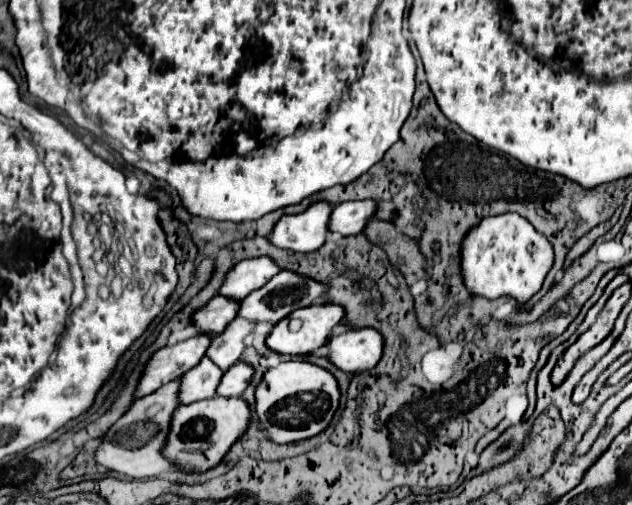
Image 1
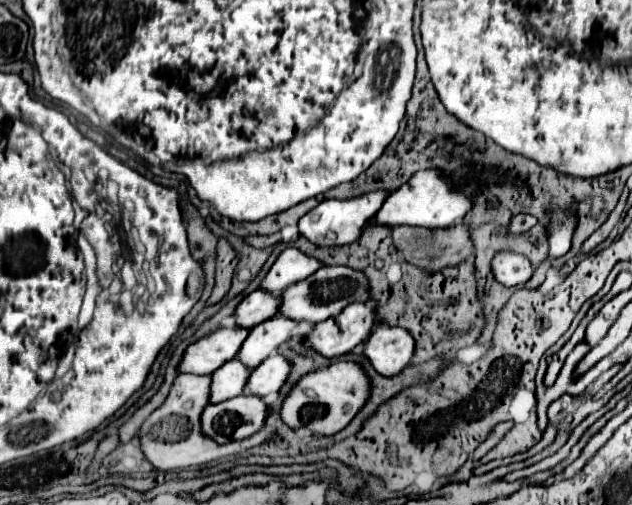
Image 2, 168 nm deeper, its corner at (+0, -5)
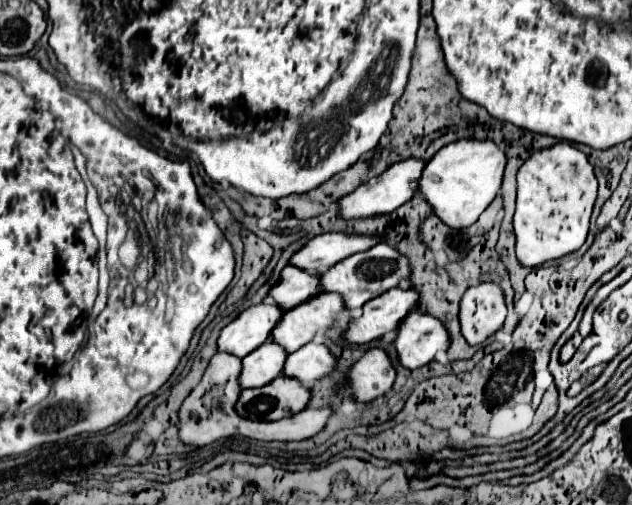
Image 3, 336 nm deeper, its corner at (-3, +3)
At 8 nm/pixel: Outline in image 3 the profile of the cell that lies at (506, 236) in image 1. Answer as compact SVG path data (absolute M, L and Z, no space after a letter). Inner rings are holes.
M558 143L552 149L534 153L518 171L518 209L513 216L518 263L534 269L580 249L588 235L596 189L598 183L588 157L570 143Z

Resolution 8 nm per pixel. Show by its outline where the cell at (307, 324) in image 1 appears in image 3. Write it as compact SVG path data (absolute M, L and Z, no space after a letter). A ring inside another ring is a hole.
M390 289L362 307L362 315L354 317L342 333L346 343L362 345L394 331L396 325L416 307L418 293L414 289Z

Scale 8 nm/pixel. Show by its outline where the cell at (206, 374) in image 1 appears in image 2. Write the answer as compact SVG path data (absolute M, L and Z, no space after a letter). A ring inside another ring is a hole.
M237 359L219 367L213 373L211 403L221 403L221 401L227 401L227 399L233 399L233 397L241 395L245 385L247 385L247 379L249 379L251 371L253 369L249 369L247 365L243 365Z

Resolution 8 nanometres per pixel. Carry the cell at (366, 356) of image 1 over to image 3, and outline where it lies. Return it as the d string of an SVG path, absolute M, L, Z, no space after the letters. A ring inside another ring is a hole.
M412 311L400 321L392 345L402 367L418 369L430 363L438 351L446 351L450 341L444 325L436 317Z

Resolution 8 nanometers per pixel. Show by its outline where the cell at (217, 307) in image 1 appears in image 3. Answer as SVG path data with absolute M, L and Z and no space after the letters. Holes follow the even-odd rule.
M284 267L280 273L278 283L270 289L268 297L274 299L274 303L286 311L292 309L300 303L304 303L308 297L318 295L316 293L316 277L318 275L308 275L296 267Z

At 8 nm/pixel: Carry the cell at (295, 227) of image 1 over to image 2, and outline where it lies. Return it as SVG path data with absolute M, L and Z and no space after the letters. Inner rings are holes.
M373 191L373 193L365 193L361 197L353 197L345 201L339 201L339 199L323 201L299 221L299 233L305 235L315 245L323 245L323 247L353 243L357 241L357 237L361 237L361 229L377 215L377 209L381 209L381 205L385 203L385 197L389 197L389 193Z

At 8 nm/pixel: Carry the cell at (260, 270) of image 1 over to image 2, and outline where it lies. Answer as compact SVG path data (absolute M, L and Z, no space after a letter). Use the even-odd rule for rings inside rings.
M287 247L269 269L261 287L269 289L271 293L281 293L281 289L287 289L289 285L313 275L321 267L325 265L321 265L315 257L309 257L295 247Z

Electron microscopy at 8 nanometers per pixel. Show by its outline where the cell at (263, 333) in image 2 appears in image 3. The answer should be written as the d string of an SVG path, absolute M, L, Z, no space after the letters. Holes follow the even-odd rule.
M336 293L310 297L280 317L276 327L270 331L270 341L280 345L286 353L292 353L308 343L318 331L326 331L326 327L334 321L334 315L340 311L342 305Z

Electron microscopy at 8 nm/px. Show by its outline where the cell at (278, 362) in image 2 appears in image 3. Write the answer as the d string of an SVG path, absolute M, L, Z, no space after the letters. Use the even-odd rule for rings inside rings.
M306 343L298 351L290 353L284 361L282 375L298 379L300 383L314 383L330 373L334 367L334 355L320 343Z

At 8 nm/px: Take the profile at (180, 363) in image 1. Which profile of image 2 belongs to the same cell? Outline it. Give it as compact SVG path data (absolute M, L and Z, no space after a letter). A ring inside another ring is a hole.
M239 327L213 331L211 335L193 343L185 351L179 371L181 373L195 373L195 375L213 373L225 361L231 361L237 357L247 335L249 335L249 329L239 329Z

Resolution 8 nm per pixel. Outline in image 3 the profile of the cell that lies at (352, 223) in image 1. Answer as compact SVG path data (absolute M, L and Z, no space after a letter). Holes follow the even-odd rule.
M462 139L450 143L424 165L422 177L418 179L418 195L432 207L432 213L444 225L452 229L470 227L496 197L504 165L504 151L492 145L492 141Z

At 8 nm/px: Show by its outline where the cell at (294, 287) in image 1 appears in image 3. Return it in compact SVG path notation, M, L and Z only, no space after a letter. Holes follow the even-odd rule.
M378 243L368 251L360 251L360 253L346 257L344 261L336 263L326 273L322 273L320 275L320 291L322 293L338 293L342 297L344 309L358 311L366 301L374 299L376 295L380 295L392 287L398 287L402 279L406 281L408 273L410 273L408 259L400 257L390 245Z

